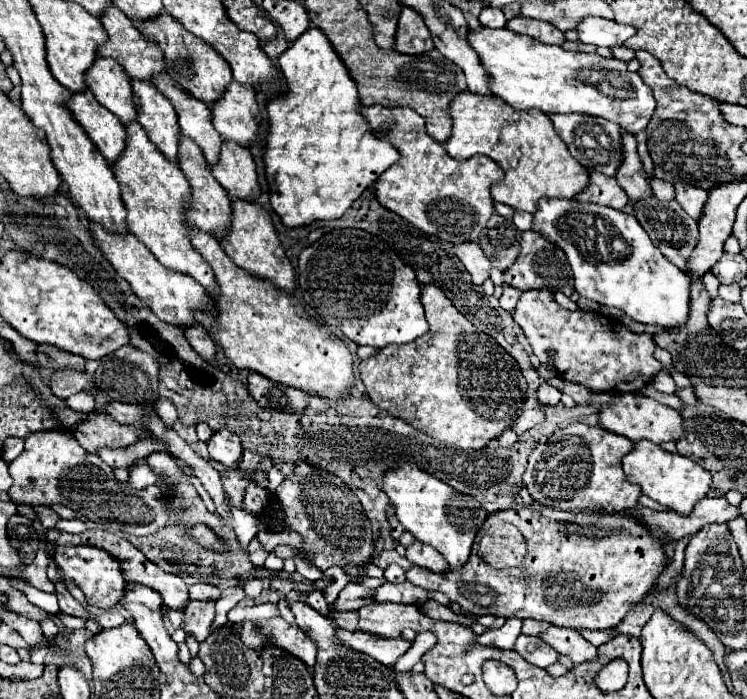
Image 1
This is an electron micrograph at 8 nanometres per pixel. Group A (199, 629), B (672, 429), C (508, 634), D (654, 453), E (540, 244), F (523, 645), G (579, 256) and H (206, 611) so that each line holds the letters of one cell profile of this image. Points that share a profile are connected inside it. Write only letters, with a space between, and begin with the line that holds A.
A H
B
C
D
E
F
G

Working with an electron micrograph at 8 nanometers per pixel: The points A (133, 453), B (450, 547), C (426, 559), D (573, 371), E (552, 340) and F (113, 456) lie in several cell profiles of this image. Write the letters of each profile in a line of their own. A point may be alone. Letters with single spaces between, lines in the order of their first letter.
A F
B
C
D E

